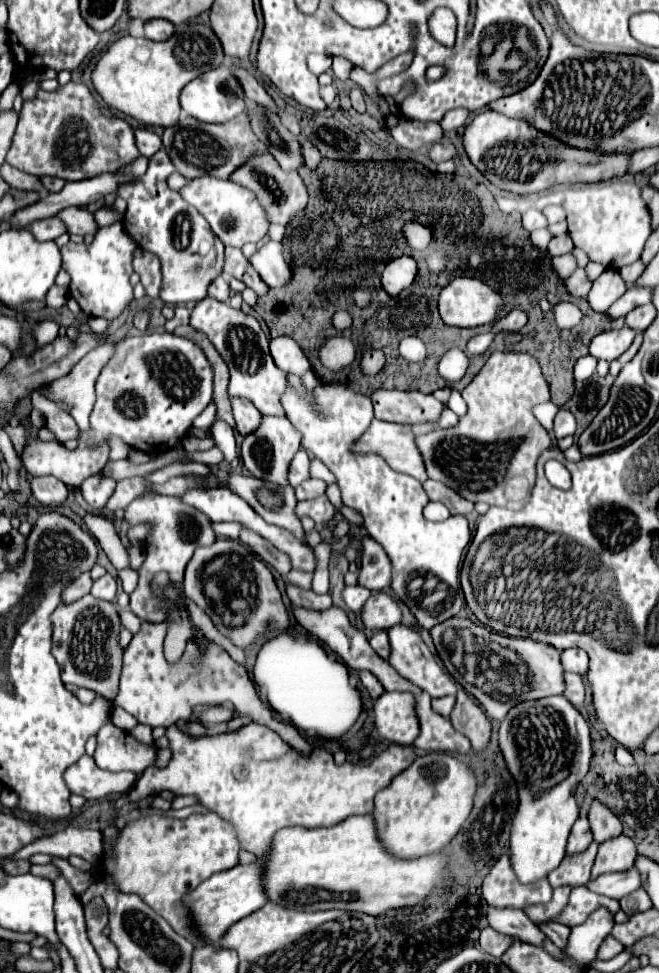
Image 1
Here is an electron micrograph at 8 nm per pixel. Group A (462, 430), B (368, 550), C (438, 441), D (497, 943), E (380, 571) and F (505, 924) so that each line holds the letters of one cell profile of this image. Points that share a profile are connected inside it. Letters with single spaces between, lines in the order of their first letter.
A C
B E
D
F

